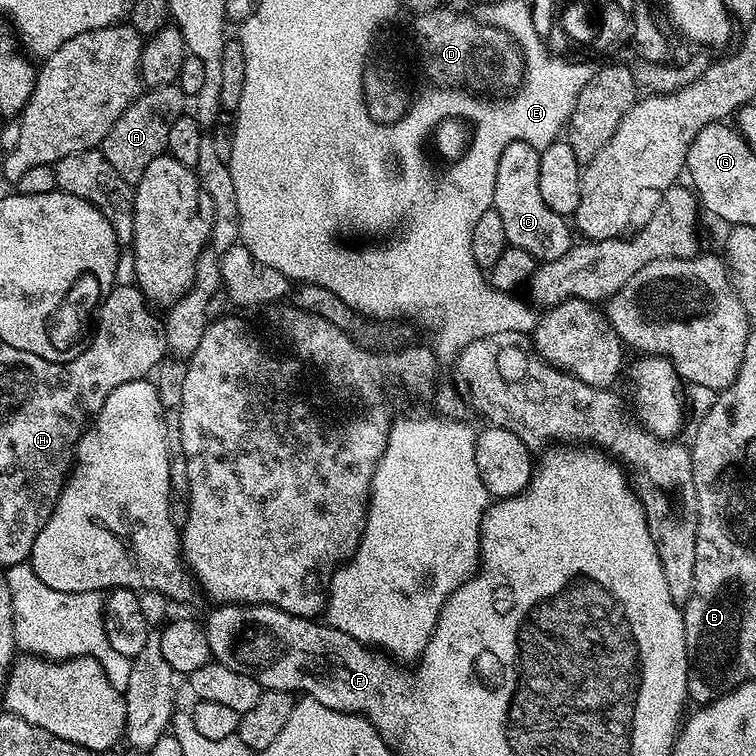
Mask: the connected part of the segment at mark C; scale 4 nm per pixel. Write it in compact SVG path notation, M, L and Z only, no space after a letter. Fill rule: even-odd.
M515 140L502 150L498 158L498 174L494 178L494 198L492 208L502 218L502 227L506 229L506 238L514 248L526 250L538 262L557 260L570 250L574 243L574 232L565 217L554 214L546 206L538 187L538 162L540 149L524 140Z

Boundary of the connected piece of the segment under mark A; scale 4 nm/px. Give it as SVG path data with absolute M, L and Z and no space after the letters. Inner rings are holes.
M179 83L167 84L161 88L149 88L141 91L135 102L125 110L122 118L114 122L110 134L106 134L102 151L106 162L126 178L126 182L135 186L142 178L146 166L154 162L154 158L165 155L168 150L170 126L174 126L177 118L185 115L186 97Z

